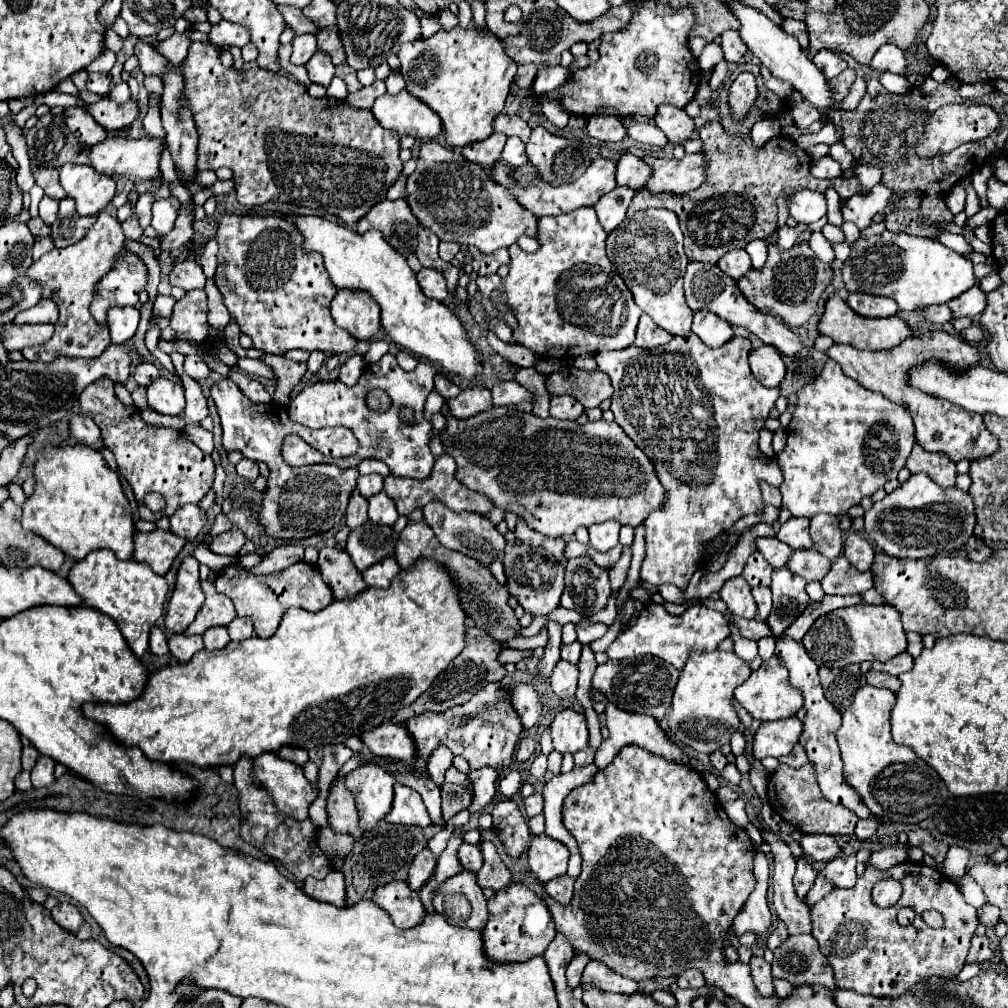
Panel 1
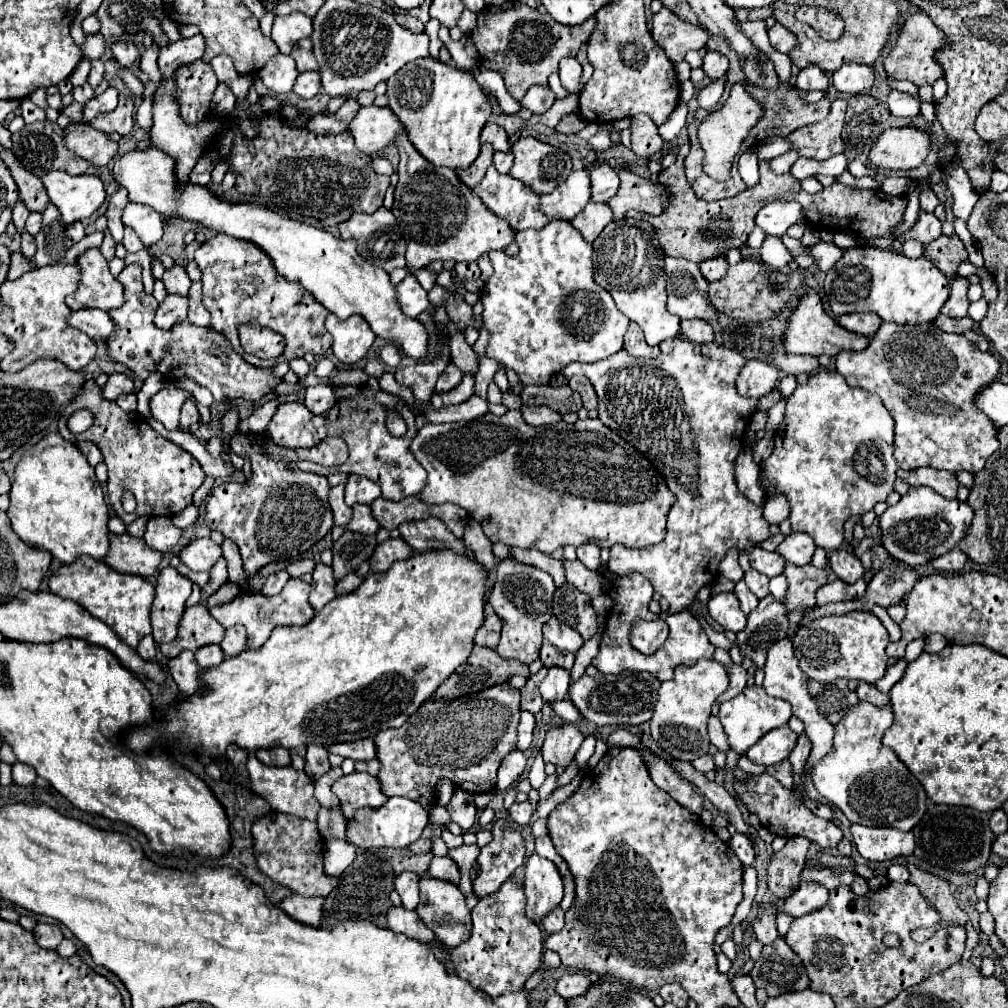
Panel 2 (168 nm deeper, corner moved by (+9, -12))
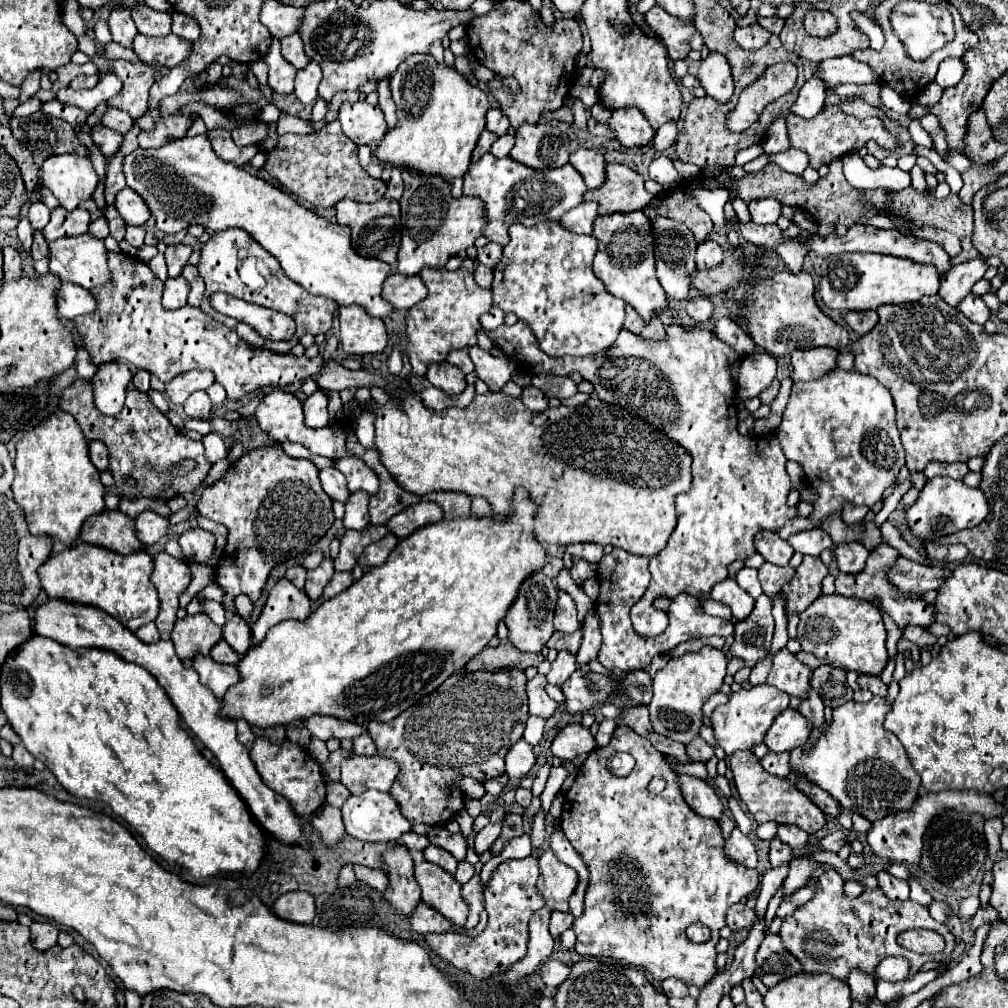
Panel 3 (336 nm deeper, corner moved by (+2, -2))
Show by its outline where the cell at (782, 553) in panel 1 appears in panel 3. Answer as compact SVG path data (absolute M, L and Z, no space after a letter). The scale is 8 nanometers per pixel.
M758 532L756 538L754 538L754 544L756 544L756 550L770 564L786 566L790 562L792 554L794 554L792 546L786 540L778 538L776 532Z

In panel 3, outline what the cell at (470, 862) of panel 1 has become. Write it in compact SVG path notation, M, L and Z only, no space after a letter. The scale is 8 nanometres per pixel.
M428 846L428 848L424 850L424 858L426 858L428 862L444 868L444 870L450 872L450 874L454 874L456 868L458 868L456 858L454 858L450 852L446 852L444 848L438 848L438 846Z

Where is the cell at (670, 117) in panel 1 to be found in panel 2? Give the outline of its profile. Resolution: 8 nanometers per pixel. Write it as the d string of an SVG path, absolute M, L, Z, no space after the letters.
M645 114L633 116L631 118L631 150L633 154L641 156L641 158L649 158L653 154L657 154L663 148L663 140L657 134L657 126L651 118L647 118Z

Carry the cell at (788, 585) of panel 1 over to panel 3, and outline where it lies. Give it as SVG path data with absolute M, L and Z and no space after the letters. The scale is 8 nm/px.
M762 594L756 600L752 614L734 626L734 648L730 646L730 650L734 656L742 658L746 666L756 666L770 654L774 634L772 602L774 598Z

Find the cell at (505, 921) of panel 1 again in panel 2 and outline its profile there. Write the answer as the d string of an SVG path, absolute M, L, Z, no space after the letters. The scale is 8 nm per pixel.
M511 876L505 884L491 896L485 896L471 910L473 914L473 930L467 942L457 948L445 948L439 940L431 940L429 948L433 948L435 956L445 962L451 952L451 964L455 974L461 980L467 980L473 988L487 992L489 996L499 996L501 992L519 992L527 978L541 964L543 938L541 928L525 916L525 892L523 878Z

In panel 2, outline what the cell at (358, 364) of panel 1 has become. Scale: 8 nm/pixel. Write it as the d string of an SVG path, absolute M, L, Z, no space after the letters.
M317 384L305 390L305 406L311 414L323 414L331 410L335 404L335 394L333 394L333 384Z

